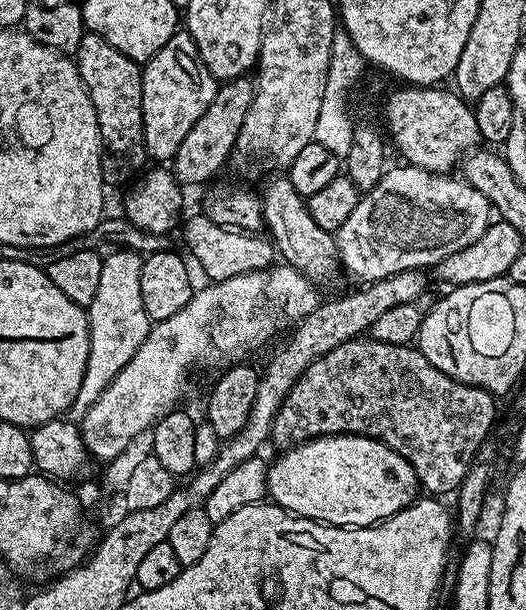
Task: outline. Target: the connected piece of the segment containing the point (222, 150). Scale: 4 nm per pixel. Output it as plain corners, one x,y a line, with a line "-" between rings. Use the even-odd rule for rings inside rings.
238,78
224,81
218,87
215,98
207,110
203,110
203,118
191,126
187,138
179,142
179,150
171,161
171,171
182,186
189,184
205,184
234,155
239,138
239,130
243,130
243,118
247,118
247,110
253,101
255,84
252,79

